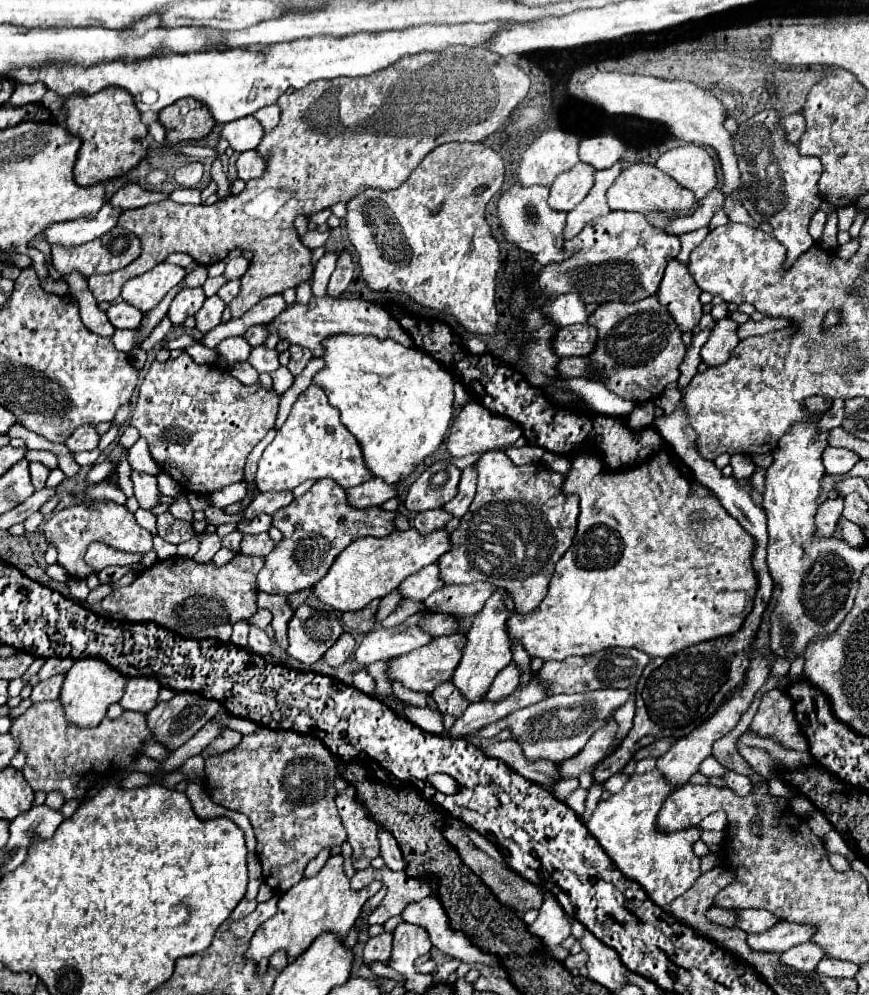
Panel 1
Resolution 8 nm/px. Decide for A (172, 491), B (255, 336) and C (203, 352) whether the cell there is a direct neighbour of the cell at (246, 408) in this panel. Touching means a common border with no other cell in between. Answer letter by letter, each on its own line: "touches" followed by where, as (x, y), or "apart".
A: touches (173, 478)
B: apart
C: touches (197, 362)

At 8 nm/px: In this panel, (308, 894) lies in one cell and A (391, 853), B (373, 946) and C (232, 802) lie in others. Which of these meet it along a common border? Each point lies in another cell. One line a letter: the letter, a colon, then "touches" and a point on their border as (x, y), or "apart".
A: apart
B: apart
C: touches (292, 886)

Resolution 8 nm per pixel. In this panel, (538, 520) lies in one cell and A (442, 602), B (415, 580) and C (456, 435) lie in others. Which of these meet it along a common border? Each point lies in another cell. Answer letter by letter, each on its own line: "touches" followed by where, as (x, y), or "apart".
A: touches (474, 582)
B: touches (439, 573)
C: touches (492, 450)

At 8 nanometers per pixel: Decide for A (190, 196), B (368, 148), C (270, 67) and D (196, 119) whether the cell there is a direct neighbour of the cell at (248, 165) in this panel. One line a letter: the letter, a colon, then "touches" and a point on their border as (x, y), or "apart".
A: apart
B: touches (264, 170)
C: apart
D: apart

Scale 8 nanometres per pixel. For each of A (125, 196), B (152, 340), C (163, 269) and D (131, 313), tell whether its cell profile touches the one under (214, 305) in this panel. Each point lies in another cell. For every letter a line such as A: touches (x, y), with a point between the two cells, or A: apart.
A: apart
B: apart
C: apart
D: apart

